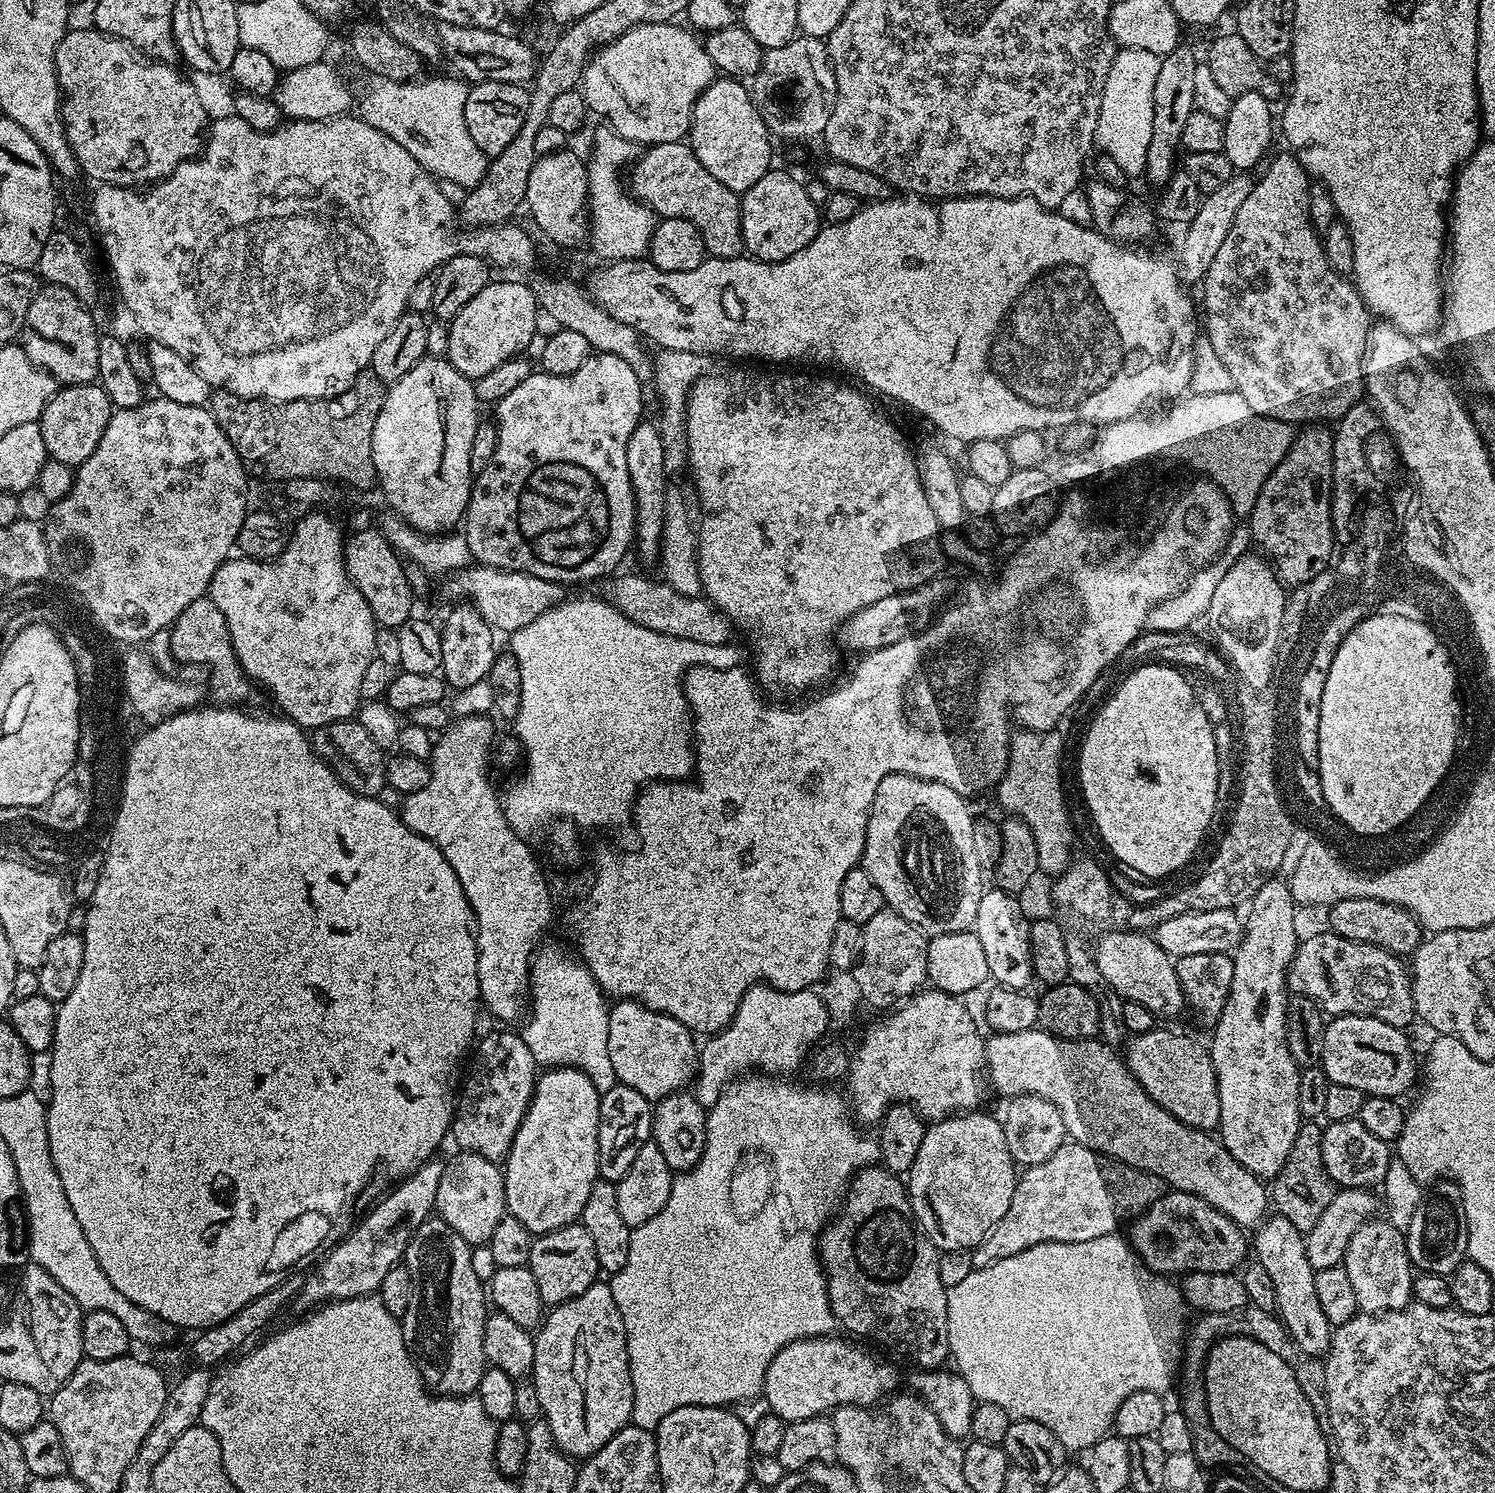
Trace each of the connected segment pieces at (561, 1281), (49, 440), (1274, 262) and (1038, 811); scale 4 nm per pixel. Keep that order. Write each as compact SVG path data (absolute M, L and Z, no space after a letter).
M579 1222L537 1235L526 1267L534 1274L534 1282L538 1282L538 1294L545 1306L565 1304L570 1298L578 1298L582 1290L597 1283L599 1276L596 1275L602 1272L598 1254L594 1254L594 1241Z
M78 384L61 387L42 410L38 423L42 430L42 442L46 442L51 459L79 466L86 462L86 458L90 458L90 454L94 454L94 446L98 446L102 438L102 430L106 430L110 405L104 398L92 400L92 390L91 387Z
M1288 150L1283 151L1278 153L1276 157L1273 155L1267 161L1267 164L1269 163L1268 169L1261 174L1260 180L1258 176L1258 179L1253 183L1246 202L1243 202L1234 215L1233 225L1230 226L1229 233L1226 234L1225 242L1219 247L1214 262L1210 263L1209 272L1203 278L1204 308L1202 304L1202 312L1203 315L1205 312L1208 317L1205 320L1203 317L1202 328L1203 331L1204 328L1208 331L1205 332L1206 339L1214 348L1215 354L1218 354L1218 358L1222 360L1222 366L1226 366L1226 369L1230 370L1235 391L1240 392L1242 398L1246 398L1246 402L1250 405L1250 410L1254 410L1254 414L1265 416L1271 420L1281 420L1289 426L1297 426L1296 424L1308 426L1313 422L1328 422L1324 420L1339 421L1340 417L1347 414L1354 405L1361 403L1366 392L1364 357L1368 351L1370 313L1368 307L1362 302L1355 283L1347 275L1341 274L1337 268L1330 266L1324 253L1324 241L1321 233L1317 232L1314 225L1311 224L1308 172L1302 167L1295 154Z
M1020 730L1011 737L1008 745L1008 768L1004 779L996 785L994 795L1000 799L1002 807L1008 811L1009 817L1026 822L1034 834L1034 842L1038 842L1038 866L1043 875L1055 878L1066 871L1074 859L1072 853L1072 824L1068 821L1068 808L1064 805L1064 784L1060 781L1060 763L1064 760L1064 740L1059 731L1034 732Z

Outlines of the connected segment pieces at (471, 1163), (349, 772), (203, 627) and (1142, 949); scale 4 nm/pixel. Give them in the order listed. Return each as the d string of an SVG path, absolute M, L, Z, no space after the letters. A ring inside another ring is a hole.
M463 1150L455 1153L457 1156L447 1157L444 1169L442 1170L442 1183L438 1186L438 1198L436 1199L435 1215L473 1246L487 1245L490 1234L502 1222L506 1215L506 1194L504 1193L504 1174L501 1165L490 1158L482 1158L482 1154L474 1154Z
M356 718L330 722L326 726L311 729L312 750L318 759L330 766L332 775L337 776L351 792L360 796L379 797L388 783L388 760L369 731Z
M210 598L195 600L178 614L173 622L170 635L166 642L168 648L178 650L179 657L188 662L208 662L211 673L211 699L220 706L240 706L244 699L254 689L253 681L249 680L241 668L238 658L234 654L234 646L230 642L230 630L226 626L226 618L222 618L222 610L214 606Z
M1135 930L1123 931L1108 932L1094 944L1094 955L1098 970L1102 970L1102 978L1110 982L1123 1001L1138 1002L1161 1017L1176 1016L1180 1011L1183 1013L1186 1008L1184 991L1178 982L1173 957L1167 956L1151 935Z

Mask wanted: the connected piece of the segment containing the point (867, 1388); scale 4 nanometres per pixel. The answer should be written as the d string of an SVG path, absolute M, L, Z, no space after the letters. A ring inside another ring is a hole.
M836 1334L826 1336L807 1336L805 1340L795 1340L778 1350L776 1357L764 1375L763 1399L768 1399L771 1415L779 1416L781 1421L791 1422L823 1416L847 1404L856 1404L860 1408L875 1406L885 1399L886 1394L897 1391L896 1376L892 1368L880 1356L859 1348L851 1339L839 1340Z

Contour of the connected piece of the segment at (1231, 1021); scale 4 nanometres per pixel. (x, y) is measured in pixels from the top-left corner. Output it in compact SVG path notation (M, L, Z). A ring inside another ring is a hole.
M1280 878L1268 880L1260 887L1252 899L1249 901L1247 910L1248 914L1244 916L1245 931L1239 947L1236 949L1233 960L1235 962L1233 981L1230 986L1230 994L1227 995L1226 1006L1222 1006L1221 1016L1214 1023L1212 1032L1212 1044L1210 1043L1210 1051L1212 1061L1214 1062L1214 1070L1218 1078L1218 1102L1220 1103L1220 1127L1218 1129L1218 1139L1223 1144L1226 1151L1236 1159L1242 1166L1246 1166L1246 1170L1250 1170L1250 1174L1259 1176L1265 1182L1275 1180L1278 1173L1282 1170L1282 1166L1286 1162L1286 1154L1290 1154L1290 1146L1294 1146L1294 1138L1298 1134L1302 1117L1298 1104L1298 1092L1300 1084L1301 1069L1296 1068L1296 1060L1293 1049L1288 1046L1288 1002L1290 992L1287 987L1288 968L1292 964L1293 958L1296 956L1296 950L1299 947L1298 935L1296 936L1296 905L1293 902L1293 896L1290 894L1287 881Z

